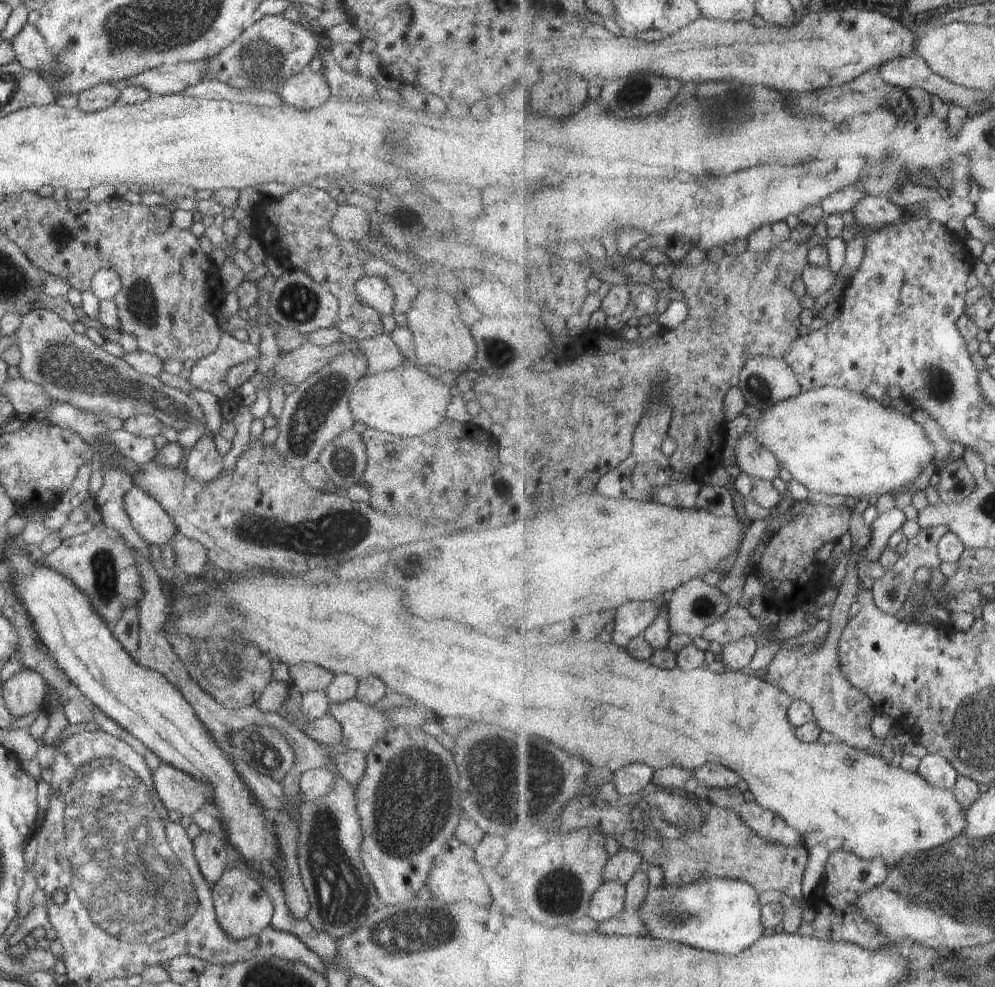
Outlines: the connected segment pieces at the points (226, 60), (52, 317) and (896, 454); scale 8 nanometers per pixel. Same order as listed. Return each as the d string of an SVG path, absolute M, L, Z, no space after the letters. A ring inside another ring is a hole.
M283 14L266 15L261 20L251 23L222 52L209 58L206 79L218 80L238 90L261 88L264 92L274 92L290 76L302 72L319 52L320 46L306 22L296 23Z
M37 308L23 314L16 342L22 354L20 376L38 384L56 403L68 403L101 418L112 416L125 421L138 415L153 416L179 433L189 425L206 424L202 407L190 393L170 387L158 377L136 372L124 360L94 344L86 334L76 333L68 321L52 311Z
M838 387L805 390L798 398L778 402L770 410L762 412L758 423L753 423L749 429L763 446L776 454L781 467L789 470L794 479L808 486L812 492L840 494L857 498L858 501L866 495L875 501L885 494L901 492L909 485L912 488L916 478L932 464L936 450L934 441L928 440L930 436L926 428L912 415L884 406L867 393Z

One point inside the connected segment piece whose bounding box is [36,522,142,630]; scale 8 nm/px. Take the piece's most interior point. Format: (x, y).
(98, 562)

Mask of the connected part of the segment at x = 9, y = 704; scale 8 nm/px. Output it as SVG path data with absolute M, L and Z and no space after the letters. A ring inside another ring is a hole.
M27 667L5 680L2 688L6 708L17 718L39 711L47 692L42 675Z

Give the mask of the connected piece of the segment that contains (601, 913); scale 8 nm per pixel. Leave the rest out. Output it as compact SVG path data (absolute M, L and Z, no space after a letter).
M605 882L592 902L592 916L598 924L608 922L627 909L627 885L622 882Z

